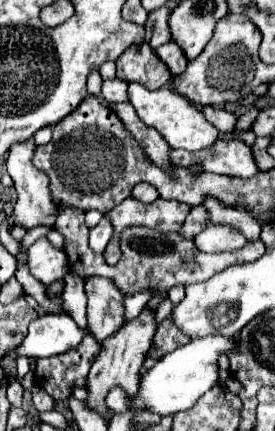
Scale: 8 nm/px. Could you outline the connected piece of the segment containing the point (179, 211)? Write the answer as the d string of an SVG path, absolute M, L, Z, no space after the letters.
M126 198L118 208L112 208L108 212L108 218L114 226L114 236L110 244L104 250L104 258L108 264L116 264L120 260L120 248L118 248L118 232L126 226L148 226L162 232L174 232L182 228L186 216L190 212L188 204L176 202L176 200L164 200L158 198L150 204L144 204L136 198Z

